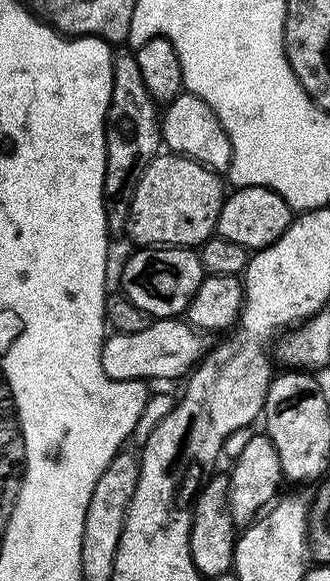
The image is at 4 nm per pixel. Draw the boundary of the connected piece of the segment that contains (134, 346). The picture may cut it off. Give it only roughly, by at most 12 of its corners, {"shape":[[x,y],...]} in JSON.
{"shape":[[183,318],[112,331],[101,366],[110,380],[175,380],[205,355]]}

